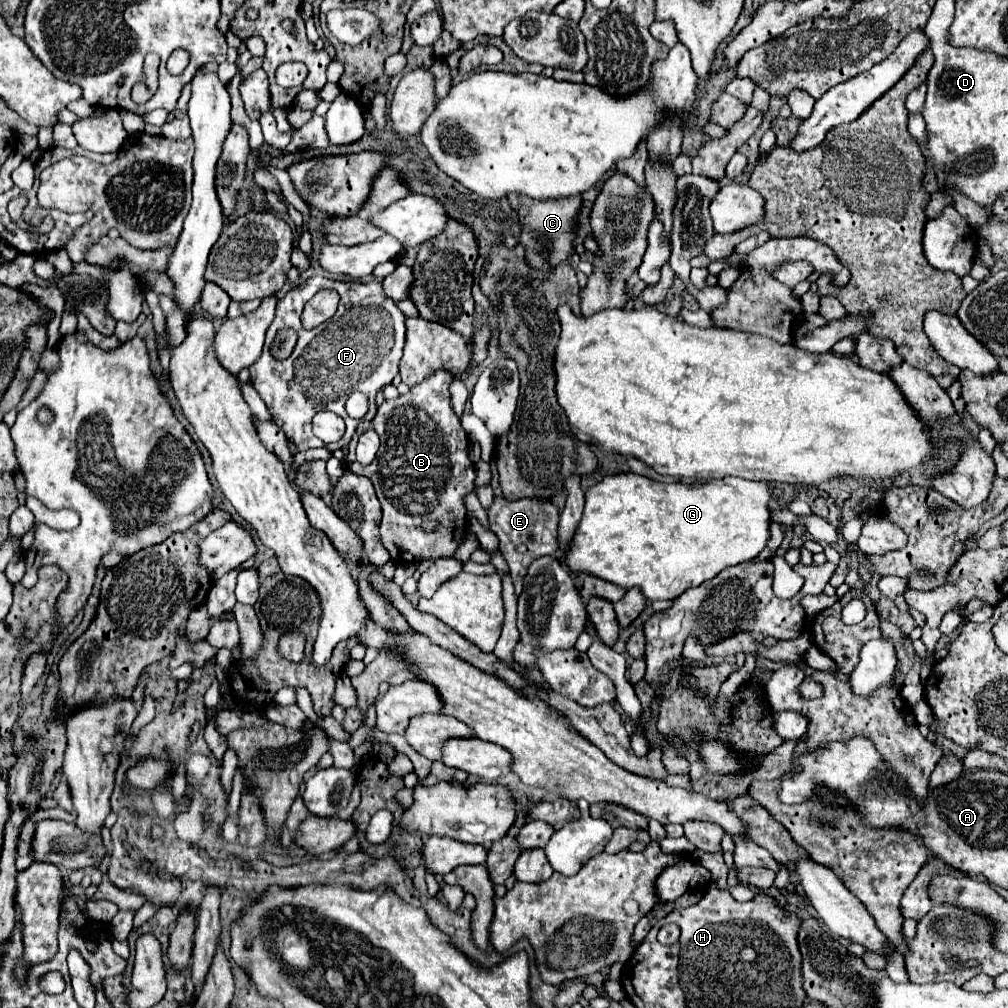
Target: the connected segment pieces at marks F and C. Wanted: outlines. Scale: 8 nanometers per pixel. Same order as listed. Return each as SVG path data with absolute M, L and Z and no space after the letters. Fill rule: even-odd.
M310 277L306 281L300 281L294 289L290 289L276 305L276 317L272 321L272 325L266 331L266 343L262 349L260 359L250 367L250 381L254 385L254 389L258 391L258 395L262 397L262 401L266 403L272 421L286 433L286 437L296 445L298 451L306 451L306 449L314 449L314 447L326 447L330 451L340 449L344 445L350 443L356 427L360 421L372 421L376 415L376 401L374 395L380 387L392 383L392 379L398 375L398 363L402 357L402 347L404 347L404 313L396 307L396 303L390 297L384 297L384 291L380 289L380 283L344 283L344 281L334 281L328 277ZM320 289L332 289L340 295L340 303L338 303L338 311L334 313L334 317L330 317L328 321L324 321L322 325L306 331L300 323L300 315L302 309L306 305L306 301L310 301ZM280 327L294 327L298 331L298 343L294 353L290 355L290 359L286 361L276 361L270 355L270 343L272 343L272 335L276 335L276 331ZM354 391L362 391L370 397L370 411L362 417L362 419L352 419L348 417L344 405L346 399L354 393ZM320 411L334 411L338 415L342 415L344 423L346 423L346 433L338 443L324 443L318 437L314 437L312 433L312 417Z
M508 195L512 205L520 211L522 219L522 233L520 243L526 247L526 259L534 269L548 271L552 265L558 265L574 253L574 217L580 209L580 197L562 197L554 201L532 201L526 195Z

